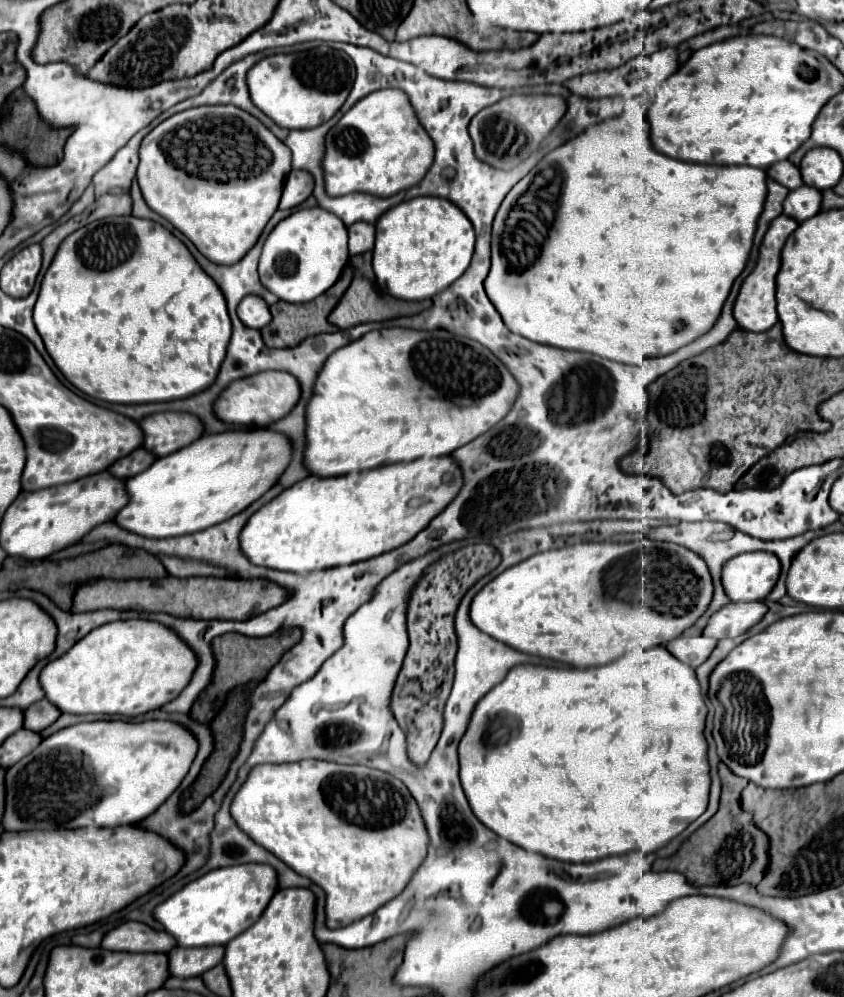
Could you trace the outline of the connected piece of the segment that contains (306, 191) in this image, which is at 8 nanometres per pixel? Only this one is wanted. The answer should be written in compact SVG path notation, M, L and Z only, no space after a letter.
M292 170L284 182L284 192L280 200L280 210L290 210L298 204L302 204L314 188L314 180L304 170Z

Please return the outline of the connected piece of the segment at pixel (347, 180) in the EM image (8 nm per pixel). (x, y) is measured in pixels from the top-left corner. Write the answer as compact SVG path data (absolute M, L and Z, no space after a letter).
M398 88L376 90L358 100L326 136L322 172L328 196L364 192L392 196L416 186L434 160L434 144L416 120L408 96Z

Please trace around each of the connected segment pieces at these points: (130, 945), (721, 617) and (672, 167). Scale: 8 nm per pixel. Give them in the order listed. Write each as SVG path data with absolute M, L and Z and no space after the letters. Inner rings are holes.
M124 922L102 938L102 948L114 952L168 952L174 940L166 932L154 932L140 922Z
M730 602L710 616L702 634L716 640L726 636L740 636L758 624L766 610L768 608L764 602Z
M622 114L552 150L526 178L536 180L542 172L546 202L532 202L532 182L522 198L520 190L512 200L508 192L500 216L494 218L492 268L484 286L510 332L622 364L668 356L710 332L754 244L756 222L768 196L762 168L678 162L652 148L644 114ZM550 168L556 172L548 178ZM518 200L526 204L520 208Z

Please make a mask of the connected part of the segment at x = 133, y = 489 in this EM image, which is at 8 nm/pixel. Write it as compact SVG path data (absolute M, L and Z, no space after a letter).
M266 428L202 436L194 444L188 444L178 452L158 458L150 468L126 480L128 504L114 516L114 522L120 528L126 528L128 532L138 532L138 536L146 538L170 538L206 530L242 512L254 500L258 500L266 490L270 490L278 482L278 476L288 466L290 454L292 450L288 438Z

